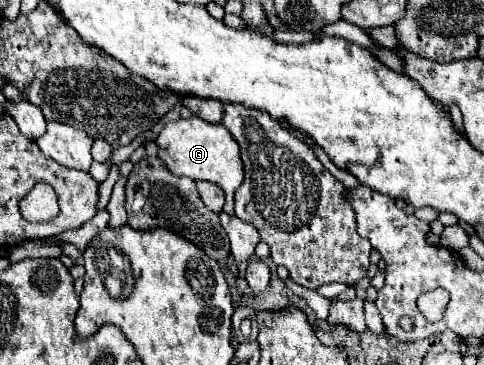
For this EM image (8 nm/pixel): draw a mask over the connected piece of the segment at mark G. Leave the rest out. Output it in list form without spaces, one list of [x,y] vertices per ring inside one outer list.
[[[191,116],[187,120],[179,118],[175,122],[169,122],[159,132],[155,144],[159,146],[157,156],[175,176],[189,176],[193,180],[213,182],[225,190],[227,202],[233,202],[233,194],[243,182],[243,162],[235,138],[231,138],[229,130],[223,124],[209,124],[197,116]]]

